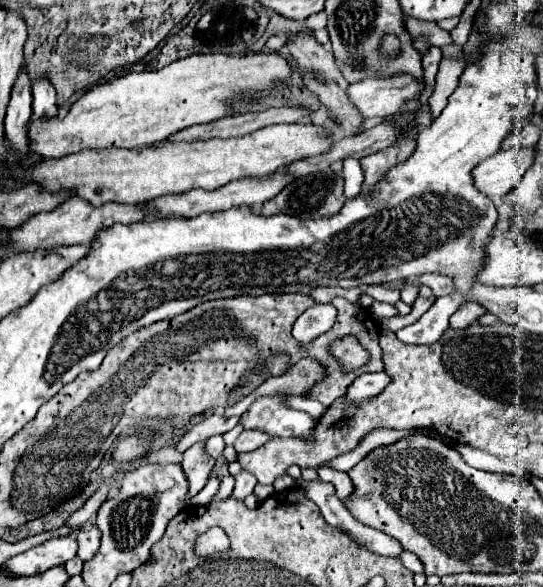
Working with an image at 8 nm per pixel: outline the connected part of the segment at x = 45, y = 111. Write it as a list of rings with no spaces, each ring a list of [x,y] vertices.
[[[42,79],[38,83],[34,83],[32,87],[32,119],[30,121],[36,121],[40,117],[54,117],[58,113],[58,103],[56,103],[56,91],[54,87]]]

